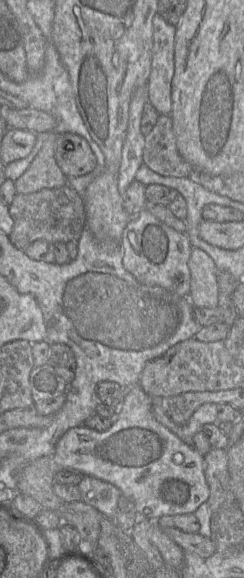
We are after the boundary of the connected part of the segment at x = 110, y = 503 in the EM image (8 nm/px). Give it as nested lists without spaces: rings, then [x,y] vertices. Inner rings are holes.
[[[83,475],[78,488],[81,493],[81,501],[97,509],[104,517],[114,518],[121,496],[119,488],[88,475]]]

